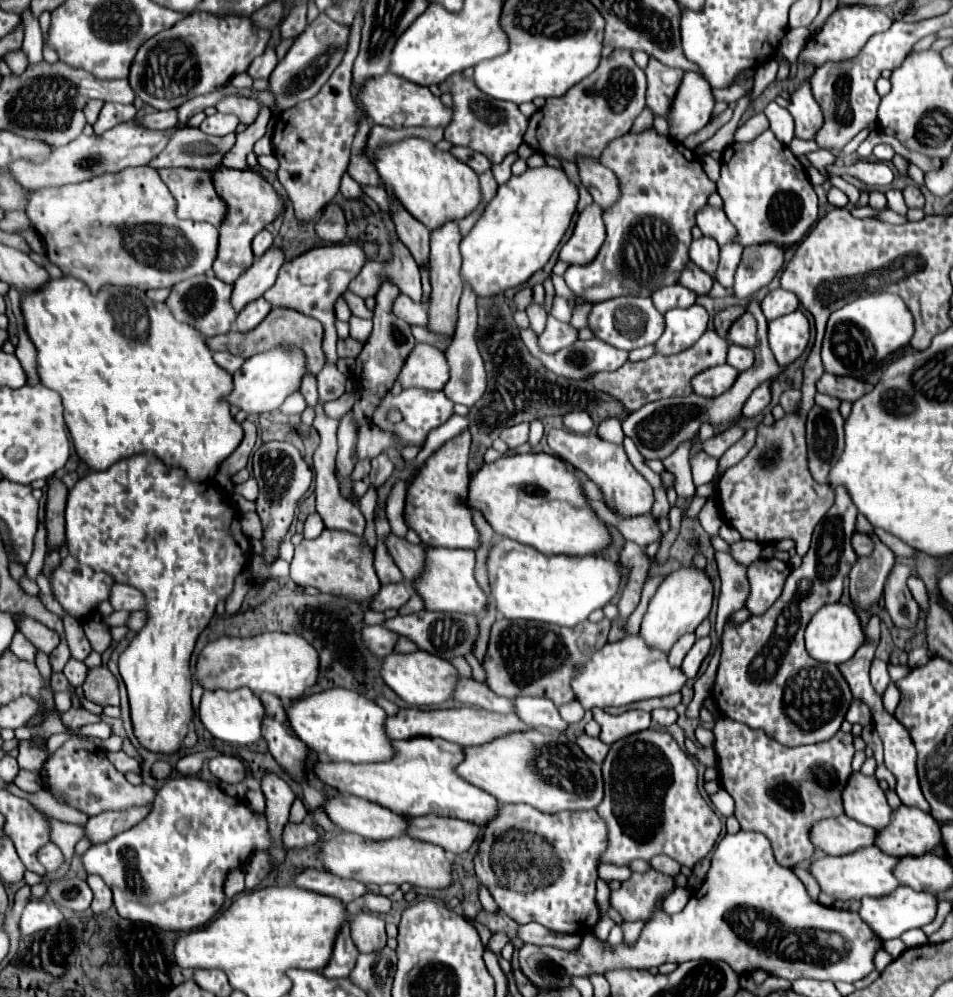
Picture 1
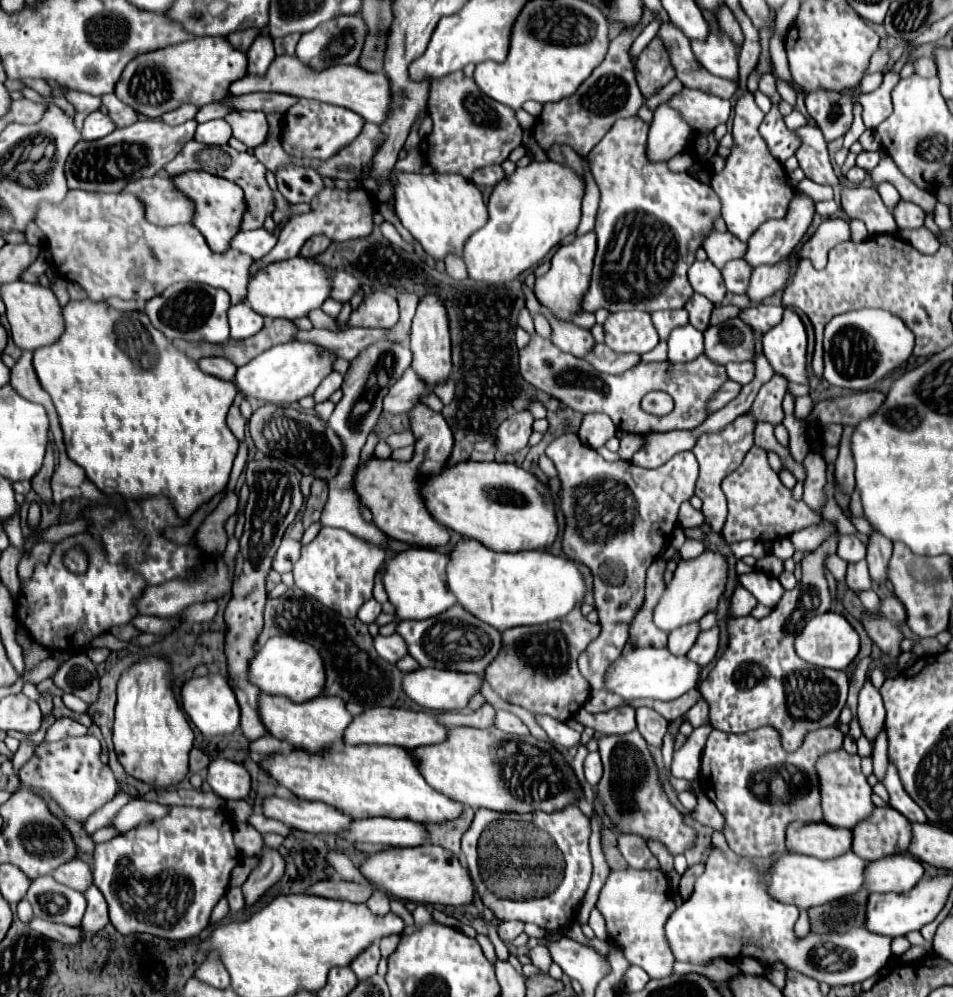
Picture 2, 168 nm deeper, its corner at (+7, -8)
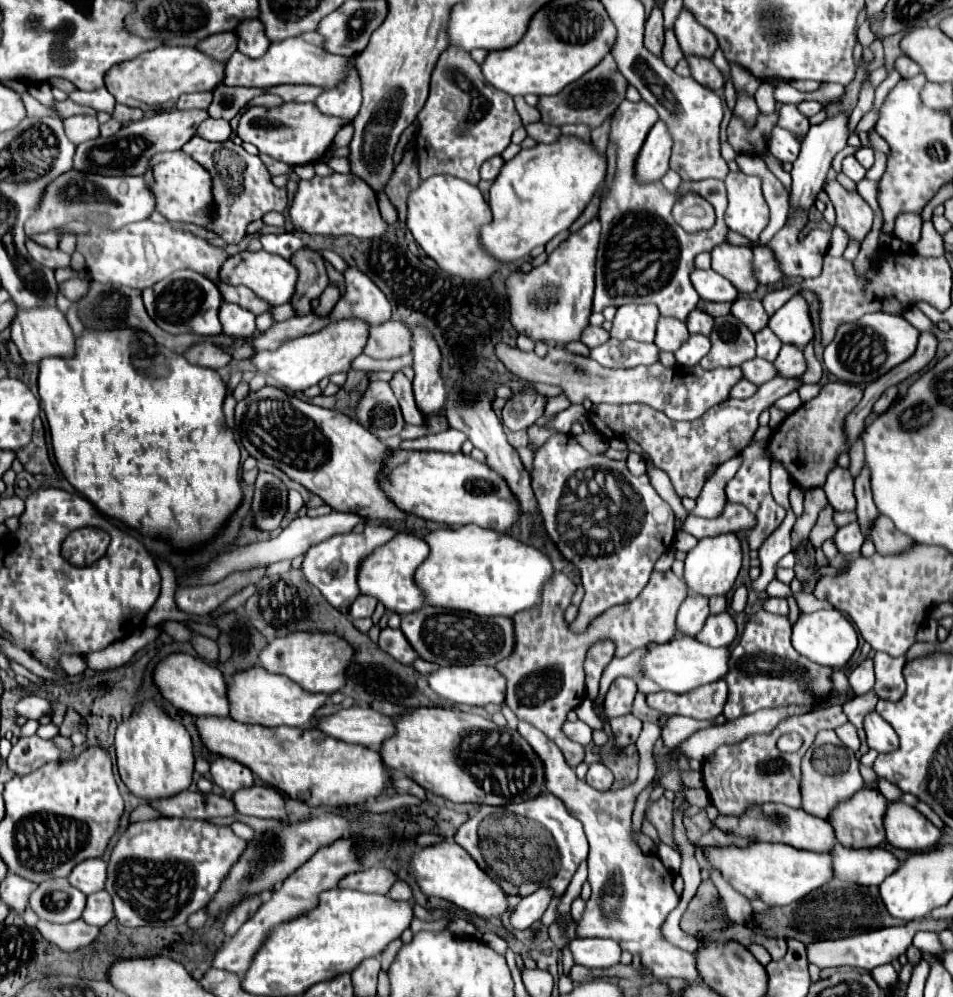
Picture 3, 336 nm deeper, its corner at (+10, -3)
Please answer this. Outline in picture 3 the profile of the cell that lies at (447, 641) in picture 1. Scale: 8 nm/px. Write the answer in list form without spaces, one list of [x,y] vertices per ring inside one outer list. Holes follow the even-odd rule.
[[[432,605],[402,615],[400,629],[424,661],[438,665],[496,665],[500,659],[512,655],[516,643],[510,617],[478,617],[468,611],[452,611]]]

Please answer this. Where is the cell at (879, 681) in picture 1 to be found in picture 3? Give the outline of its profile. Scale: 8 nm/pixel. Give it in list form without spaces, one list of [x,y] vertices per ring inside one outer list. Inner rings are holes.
[[[876,711],[866,717],[864,729],[866,729],[870,749],[876,749],[878,753],[892,753],[892,749],[896,749],[898,737],[894,729]]]

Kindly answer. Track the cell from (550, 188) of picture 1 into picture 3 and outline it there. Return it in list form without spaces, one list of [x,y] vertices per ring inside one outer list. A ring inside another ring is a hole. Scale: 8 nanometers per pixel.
[[[560,135],[560,141],[556,141],[556,145],[536,143],[532,149],[522,149],[514,159],[504,163],[500,175],[490,187],[490,207],[494,213],[494,221],[482,227],[480,241],[484,249],[504,263],[530,255],[534,247],[546,245],[558,233],[568,231],[568,227],[586,209],[596,189],[604,181],[604,177],[606,177],[606,155],[600,153],[592,141],[586,143],[574,135]]]

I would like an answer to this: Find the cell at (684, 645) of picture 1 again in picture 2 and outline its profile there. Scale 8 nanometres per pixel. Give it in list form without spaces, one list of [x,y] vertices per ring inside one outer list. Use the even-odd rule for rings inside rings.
[[[693,622],[693,624],[687,624],[679,630],[673,630],[669,634],[669,642],[667,642],[667,650],[671,654],[677,654],[677,656],[685,656],[689,652],[689,648],[695,644],[697,640],[697,634],[699,634],[699,624]]]

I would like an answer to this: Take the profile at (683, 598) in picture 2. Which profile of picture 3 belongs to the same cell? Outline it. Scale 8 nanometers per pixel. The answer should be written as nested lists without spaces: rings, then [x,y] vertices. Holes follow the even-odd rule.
[[[722,533],[720,537],[706,537],[700,539],[698,545],[688,553],[686,557],[686,569],[684,569],[684,581],[690,589],[690,593],[700,593],[706,597],[712,595],[726,595],[742,567],[742,545],[736,533]]]

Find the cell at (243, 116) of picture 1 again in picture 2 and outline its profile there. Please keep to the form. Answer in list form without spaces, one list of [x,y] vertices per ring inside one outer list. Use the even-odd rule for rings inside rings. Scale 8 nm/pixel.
[[[231,112],[225,116],[225,122],[231,126],[233,136],[245,146],[255,148],[267,138],[267,118],[263,112]]]

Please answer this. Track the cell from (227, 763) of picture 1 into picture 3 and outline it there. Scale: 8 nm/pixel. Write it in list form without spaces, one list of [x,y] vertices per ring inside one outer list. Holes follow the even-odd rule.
[[[218,757],[212,763],[210,773],[212,773],[212,781],[218,787],[222,787],[226,793],[236,793],[238,789],[250,787],[254,783],[254,775],[248,767],[226,757]]]

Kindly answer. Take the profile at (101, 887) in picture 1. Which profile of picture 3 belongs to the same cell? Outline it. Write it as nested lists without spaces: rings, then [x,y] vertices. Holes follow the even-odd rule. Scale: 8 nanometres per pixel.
[[[98,891],[98,893],[88,895],[86,909],[84,909],[84,913],[82,913],[82,919],[84,919],[86,923],[104,927],[112,917],[114,917],[112,897],[110,897],[106,891]]]

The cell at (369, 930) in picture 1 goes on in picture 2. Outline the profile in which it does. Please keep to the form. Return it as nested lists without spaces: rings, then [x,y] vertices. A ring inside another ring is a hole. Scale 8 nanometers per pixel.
[[[371,944],[369,948],[365,948],[349,966],[351,970],[357,974],[359,980],[363,978],[371,978],[377,972],[377,964],[379,964],[379,944]]]

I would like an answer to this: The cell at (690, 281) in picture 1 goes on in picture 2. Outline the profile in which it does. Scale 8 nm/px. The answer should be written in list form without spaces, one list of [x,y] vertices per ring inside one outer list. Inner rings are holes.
[[[693,292],[693,296],[689,298],[689,302],[685,304],[685,310],[689,312],[689,322],[697,328],[697,330],[705,330],[709,326],[709,316],[713,310],[713,302],[709,302],[707,298],[703,298],[701,294]]]

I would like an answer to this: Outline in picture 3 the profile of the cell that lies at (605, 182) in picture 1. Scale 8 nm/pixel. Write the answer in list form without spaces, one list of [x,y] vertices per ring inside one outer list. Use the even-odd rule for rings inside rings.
[[[542,121],[538,123],[528,123],[526,125],[526,131],[528,135],[538,141],[538,143],[554,143],[558,137],[560,137],[560,129],[552,127],[552,125],[544,125]]]

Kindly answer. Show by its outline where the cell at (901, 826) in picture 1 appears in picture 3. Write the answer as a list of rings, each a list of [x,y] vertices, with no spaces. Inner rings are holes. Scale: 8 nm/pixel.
[[[864,787],[860,793],[856,793],[856,797],[848,797],[848,801],[842,801],[840,805],[836,805],[836,809],[832,809],[832,813],[828,815],[828,823],[834,827],[836,841],[850,849],[878,847],[886,839],[884,825],[882,825],[886,807],[888,807],[888,801],[884,799],[884,795],[880,791],[874,791],[868,787]]]

